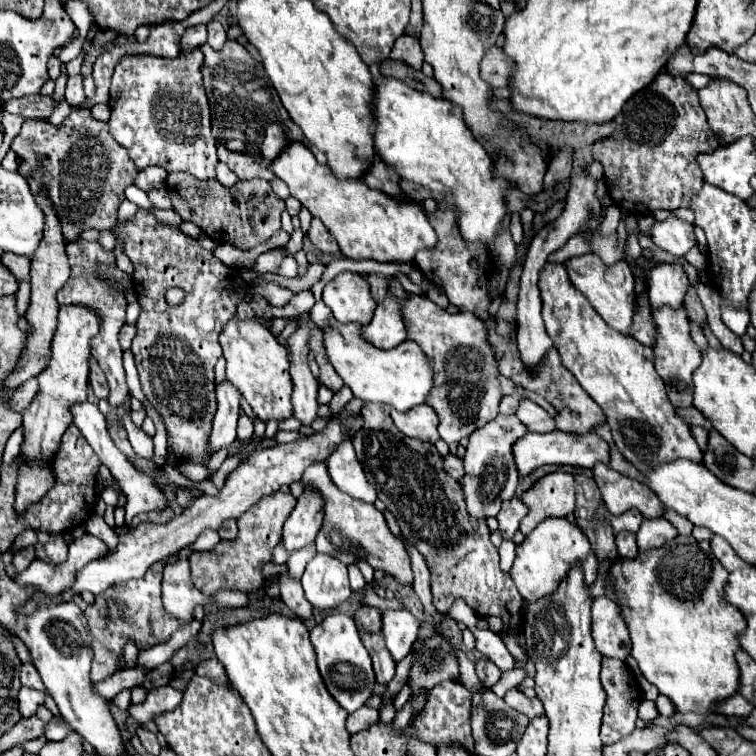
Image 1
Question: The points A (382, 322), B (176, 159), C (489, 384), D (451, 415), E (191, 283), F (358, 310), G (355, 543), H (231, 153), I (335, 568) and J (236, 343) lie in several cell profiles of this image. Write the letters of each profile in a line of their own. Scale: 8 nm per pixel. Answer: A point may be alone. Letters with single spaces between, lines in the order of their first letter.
A
B
C D
E
F
G
H
I
J

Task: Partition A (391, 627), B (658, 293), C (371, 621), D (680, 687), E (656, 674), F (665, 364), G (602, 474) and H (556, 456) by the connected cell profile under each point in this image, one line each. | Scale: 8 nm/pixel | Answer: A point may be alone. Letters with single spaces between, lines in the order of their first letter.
A
B
C
D E
F
G
H

